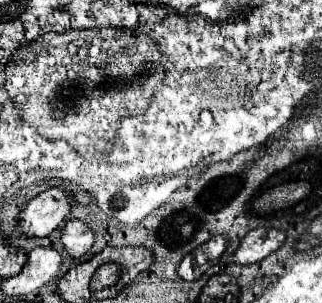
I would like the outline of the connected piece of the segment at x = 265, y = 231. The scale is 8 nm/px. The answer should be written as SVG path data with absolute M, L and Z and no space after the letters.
M256 227L252 229L240 243L240 247L234 253L234 261L240 265L250 265L250 263L258 263L264 257L276 253L284 241L286 241L288 233L282 229L268 229L268 227Z

